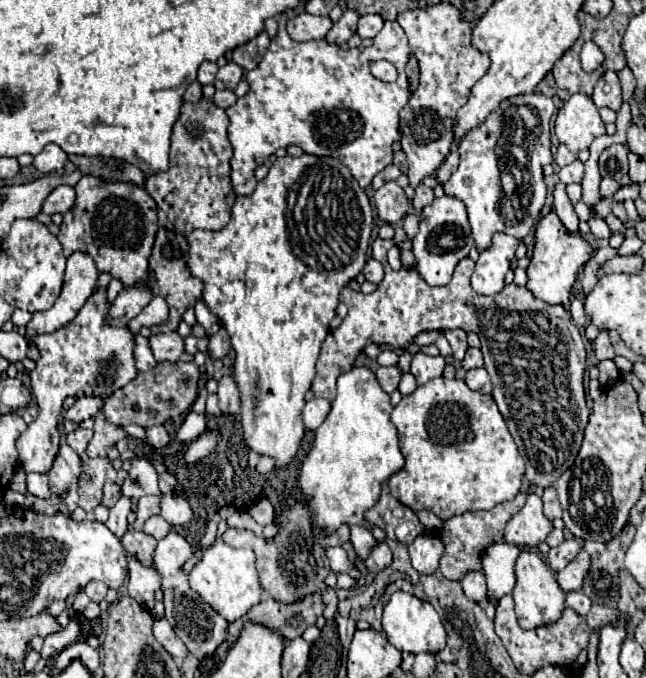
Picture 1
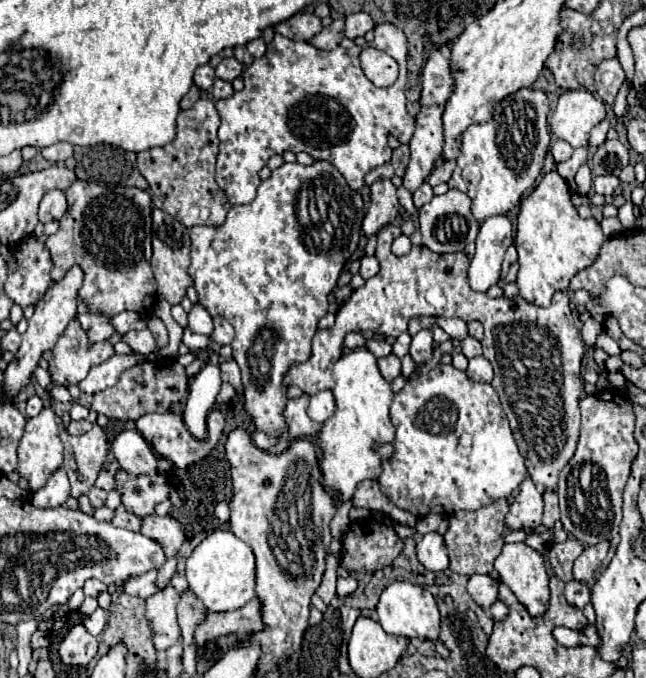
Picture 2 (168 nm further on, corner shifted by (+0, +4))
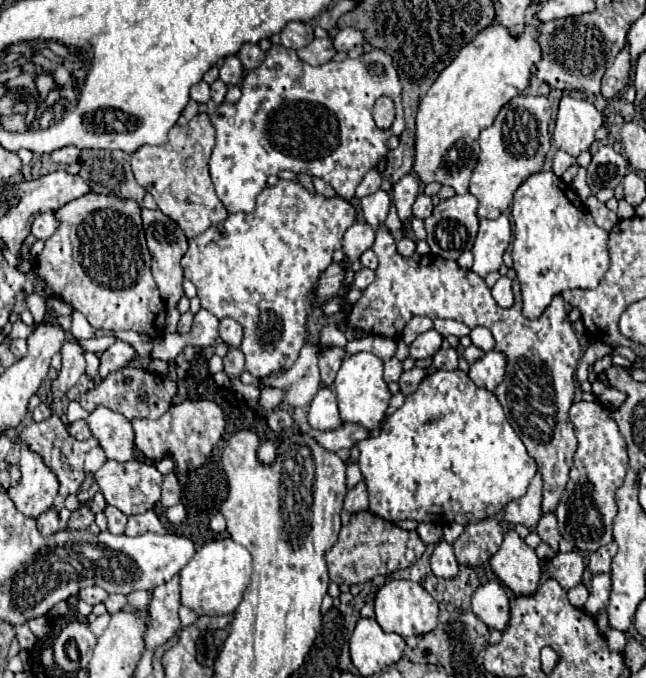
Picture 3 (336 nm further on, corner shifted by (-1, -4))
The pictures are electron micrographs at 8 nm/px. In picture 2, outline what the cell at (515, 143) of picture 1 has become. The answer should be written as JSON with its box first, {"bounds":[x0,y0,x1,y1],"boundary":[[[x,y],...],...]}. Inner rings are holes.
{"bounds":[449,88,549,224],"boundary":[[[521,88],[495,106],[495,116],[487,124],[471,126],[463,132],[461,154],[453,170],[449,188],[465,192],[471,200],[471,212],[479,224],[489,216],[511,212],[527,194],[533,192],[543,160],[549,152],[549,98],[541,90]]]}

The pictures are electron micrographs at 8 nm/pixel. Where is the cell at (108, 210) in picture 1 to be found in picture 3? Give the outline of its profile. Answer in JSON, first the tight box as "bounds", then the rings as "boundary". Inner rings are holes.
{"bounds":[34,192,166,340],"boundary":[[[90,192],[64,204],[64,208],[56,212],[56,220],[58,228],[44,242],[44,250],[36,256],[34,270],[52,290],[52,294],[70,304],[74,310],[82,312],[94,328],[104,328],[110,332],[134,330],[138,334],[150,336],[152,340],[160,338],[166,330],[166,306],[150,272],[150,252],[140,220],[140,206],[134,200]]]}

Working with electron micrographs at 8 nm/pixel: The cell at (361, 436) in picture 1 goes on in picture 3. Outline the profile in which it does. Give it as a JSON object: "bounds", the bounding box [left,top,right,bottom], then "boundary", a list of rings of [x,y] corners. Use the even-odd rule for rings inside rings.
{"bounds":[334,352,392,432],"boundary":[[[358,352],[358,354],[346,356],[336,374],[334,388],[338,394],[338,408],[340,408],[342,422],[362,424],[370,432],[380,428],[380,422],[384,418],[384,412],[388,408],[392,394],[388,390],[388,384],[382,378],[382,360],[378,356],[370,352]]]}

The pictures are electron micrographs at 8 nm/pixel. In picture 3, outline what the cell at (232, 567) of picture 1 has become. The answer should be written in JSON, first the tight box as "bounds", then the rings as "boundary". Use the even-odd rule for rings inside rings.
{"bounds":[180,538,252,616],"boundary":[[[230,538],[214,540],[196,550],[192,560],[180,570],[180,596],[182,604],[192,608],[198,616],[222,616],[232,614],[242,600],[244,590],[252,576],[252,556]]]}

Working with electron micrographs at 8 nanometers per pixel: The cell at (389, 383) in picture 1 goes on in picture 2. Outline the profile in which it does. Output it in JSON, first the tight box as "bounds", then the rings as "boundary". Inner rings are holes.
{"bounds":[377,354,401,382],"boundary":[[[389,354],[389,356],[385,356],[385,358],[379,358],[377,364],[379,364],[379,370],[381,370],[381,376],[383,376],[387,382],[395,380],[395,378],[401,374],[401,360],[399,360],[395,354]]]}

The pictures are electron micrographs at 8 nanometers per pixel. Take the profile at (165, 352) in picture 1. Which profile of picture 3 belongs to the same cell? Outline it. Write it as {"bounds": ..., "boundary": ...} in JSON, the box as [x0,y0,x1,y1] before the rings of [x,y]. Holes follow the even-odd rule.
{"bounds":[98,340,136,378],"boundary":[[[116,340],[116,342],[114,342],[108,350],[104,350],[102,356],[100,356],[100,370],[98,370],[100,378],[104,378],[108,372],[114,372],[116,368],[126,366],[126,364],[132,360],[134,354],[136,354],[136,352],[134,352],[134,348],[132,348],[128,342]]]}

